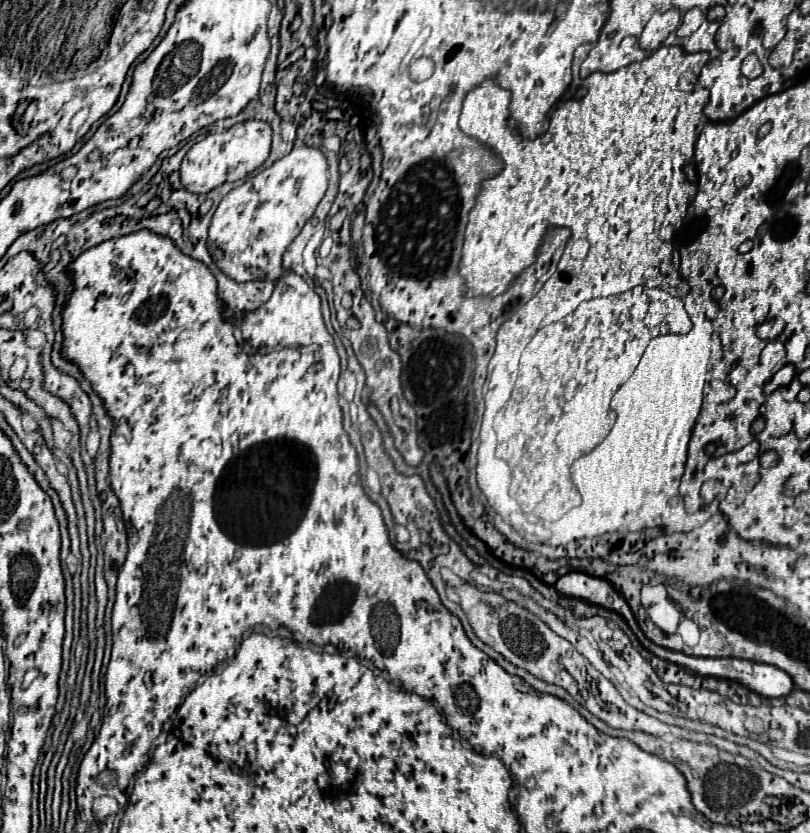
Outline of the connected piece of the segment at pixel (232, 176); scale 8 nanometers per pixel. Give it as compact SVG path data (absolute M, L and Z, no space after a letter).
M245 121L245 123L233 125L231 129L227 129L223 133L209 133L203 141L195 143L187 151L187 155L181 163L181 183L191 193L209 193L211 189L215 189L227 181L245 179L249 173L253 173L257 167L261 167L265 163L265 159L269 157L269 149L271 149L271 127L265 121Z

